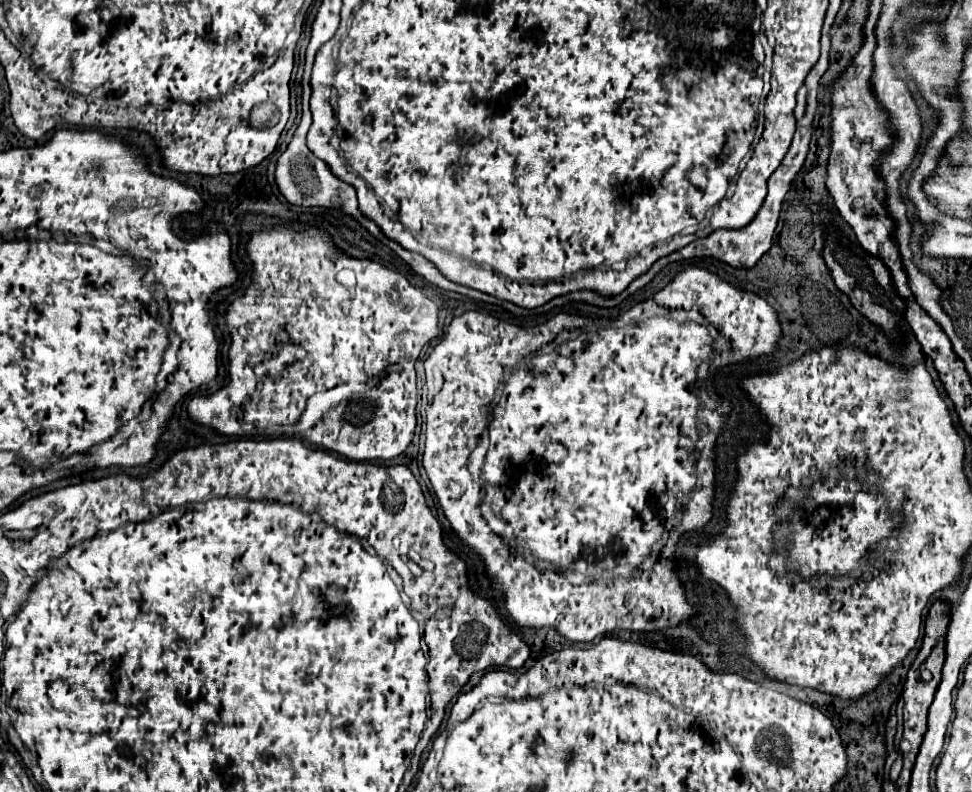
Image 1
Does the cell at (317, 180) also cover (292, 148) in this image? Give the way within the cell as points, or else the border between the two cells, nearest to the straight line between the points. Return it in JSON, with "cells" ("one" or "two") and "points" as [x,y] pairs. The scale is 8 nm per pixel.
{"cells":"one","points":[[300,166]]}

